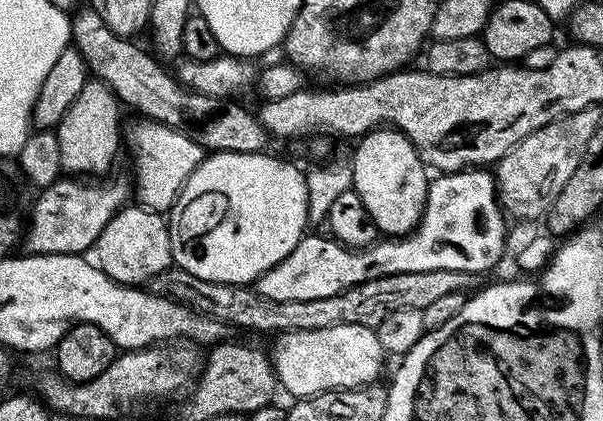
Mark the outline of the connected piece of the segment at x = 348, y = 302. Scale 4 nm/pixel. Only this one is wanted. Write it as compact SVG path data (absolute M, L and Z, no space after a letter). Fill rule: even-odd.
M171 268L159 273L150 283L151 292L159 293L183 305L189 305L198 313L204 313L220 322L221 326L233 325L236 329L253 329L256 333L279 335L290 331L318 331L322 327L339 325L357 325L375 329L390 311L399 311L401 307L425 309L437 299L443 299L451 293L472 291L481 284L478 273L462 271L414 271L386 275L382 279L370 279L361 285L350 287L338 295L326 295L326 299L266 299L248 285L227 285L217 281L198 279L185 269Z

